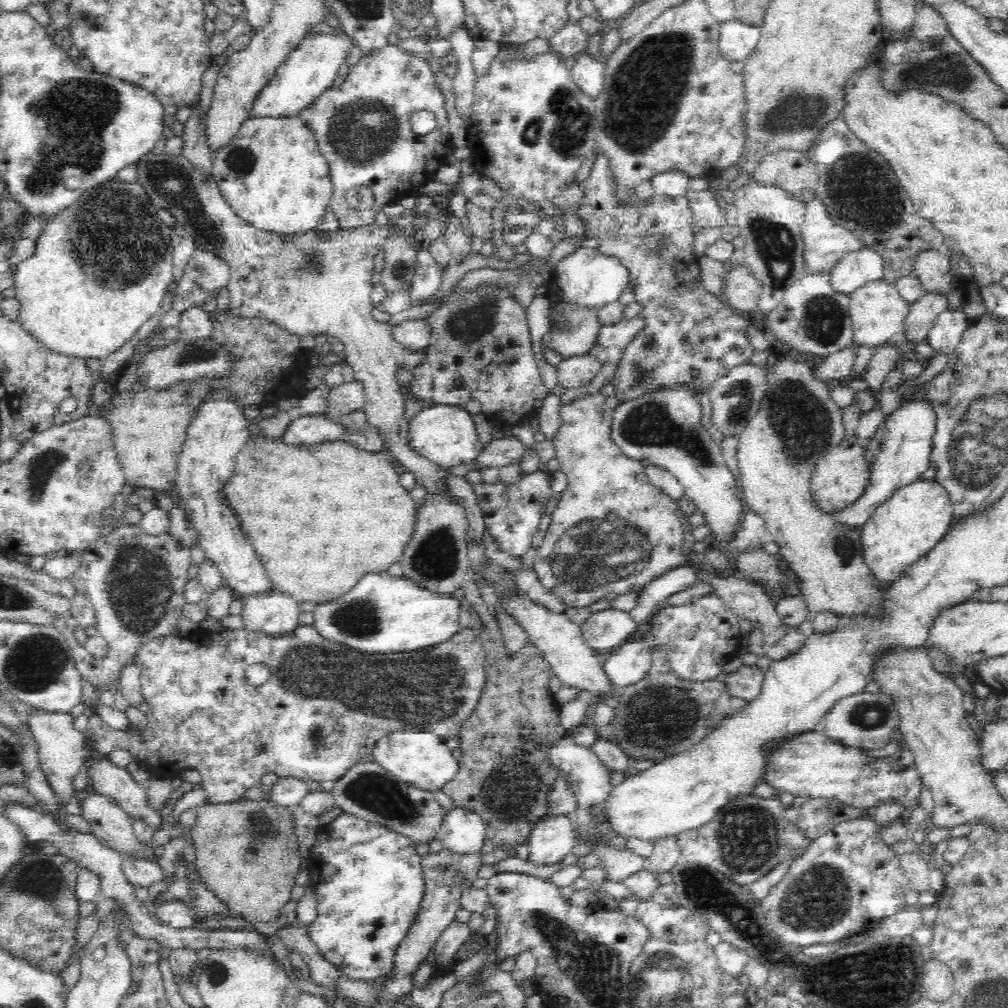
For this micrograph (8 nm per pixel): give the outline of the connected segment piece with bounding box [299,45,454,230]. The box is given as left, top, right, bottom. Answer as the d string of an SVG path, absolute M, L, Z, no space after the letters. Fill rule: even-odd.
M389 45L380 51L364 56L358 64L350 68L348 79L339 87L330 88L310 106L299 112L306 125L314 131L322 155L329 163L330 178L334 192L329 201L339 227L352 230L362 226L362 222L372 222L374 214L346 214L345 192L350 187L367 186L373 193L372 212L382 210L384 206L397 202L410 194L418 193L420 188L432 182L434 172L451 160L454 147L451 144L449 122L445 111L445 98L436 82L432 66L426 58L414 56L412 52ZM419 110L434 112L436 128L426 136L416 136L411 131L410 117Z

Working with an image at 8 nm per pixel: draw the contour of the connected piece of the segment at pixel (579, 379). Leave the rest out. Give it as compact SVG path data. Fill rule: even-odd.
M586 353L562 359L556 368L560 389L576 389L588 386L601 365L594 353Z

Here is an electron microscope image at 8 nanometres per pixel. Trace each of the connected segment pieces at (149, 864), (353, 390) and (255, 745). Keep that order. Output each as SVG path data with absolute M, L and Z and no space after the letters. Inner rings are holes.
M124 856L122 870L133 887L149 888L154 882L166 878L157 860L144 857Z
M357 380L332 387L328 396L328 410L324 415L337 420L340 415L363 410L364 393L363 386Z
M300 625L296 630L292 630L290 632L290 635L286 634L286 636L282 636L279 638L272 638L268 637L267 635L264 635L263 633L254 633L250 632L244 628L240 629L224 629L223 631L219 632L216 635L207 635L207 636L194 636L194 637L187 637L183 638L182 636L177 636L177 637L159 637L153 640L150 640L148 644L146 644L139 652L137 655L134 664L139 667L140 669L140 680L141 680L141 693L144 695L144 701L147 702L148 706L148 713L146 713L146 723L144 726L134 726L131 725L128 727L128 730L126 731L118 731L114 730L108 725L97 715L97 714L88 714L89 716L89 723L87 726L87 729L84 731L86 734L91 732L94 736L95 740L95 748L96 748L96 753L100 754L101 756L107 755L109 752L112 752L113 750L127 750L130 751L130 754L132 755L132 758L134 761L141 763L144 768L149 772L150 776L158 776L158 778L168 778L168 774L176 774L176 772L180 772L180 770L190 770L192 768L198 770L198 772L201 774L201 779L202 782L200 784L201 789L204 790L204 793L206 793L206 803L210 804L228 804L229 802L236 802L238 799L242 799L244 797L244 794L248 792L249 788L252 788L253 786L258 786L260 785L259 781L264 774L268 774L269 772L274 772L278 777L282 778L288 778L288 777L295 777L296 779L300 779L303 781L309 781L309 780L316 780L316 782L326 782L326 780L338 780L339 778L342 778L346 774L347 770L350 770L354 764L359 763L362 761L362 758L366 756L368 753L372 753L372 750L374 750L374 746L376 746L378 740L380 738L384 738L384 736L388 736L388 734L394 732L395 730L401 729L401 730L407 730L407 731L426 731L426 732L431 732L431 733L436 733L440 735L441 737L444 738L444 736L456 736L459 734L459 729L461 724L472 714L472 711L474 710L474 707L476 706L476 703L478 702L478 697L479 694L481 693L482 687L483 687L483 682L485 681L485 674L484 674L484 669L483 669L483 652L484 648L482 645L482 640L480 639L479 636L480 631L470 629L468 627L460 630L457 632L455 635L456 638L450 638L450 642L444 642L442 646L432 646L432 648L426 648L426 650L416 650L414 654L412 652L404 652L404 654L364 654L358 650L354 650L352 648L348 648L348 646L344 646L342 644L336 643L336 642L331 642L328 641L324 636L320 635L320 631L314 627L314 625ZM254 663L264 663L270 667L270 676L268 676L268 680L266 680L266 684L262 684L262 686L250 686L248 682L246 682L246 679L244 678L244 669L249 665L249 664L254 664Z

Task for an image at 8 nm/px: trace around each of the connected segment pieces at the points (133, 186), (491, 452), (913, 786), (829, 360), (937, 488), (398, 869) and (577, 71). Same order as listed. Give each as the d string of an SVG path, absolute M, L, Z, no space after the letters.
M112 177L106 182L97 184L96 188L90 187L82 193L82 196L72 206L59 210L49 218L52 218L52 220L42 228L40 236L31 242L31 247L34 248L32 256L26 258L26 260L22 260L22 262L18 262L18 265L14 266L15 298L20 303L18 317L20 325L26 331L36 335L42 343L46 343L46 346L50 347L50 350L56 351L56 353L80 357L82 359L102 359L126 344L140 330L140 326L144 322L148 322L158 312L160 304L162 304L162 300L166 296L166 288L168 288L168 284L170 284L173 277L171 243L171 232L173 229L158 219L158 208L150 200L149 194L144 190L143 186L140 186L137 182L122 182L117 177Z
M512 433L499 439L493 438L483 446L472 461L472 468L482 470L482 468L499 468L507 464L519 463L525 448L526 446Z
M819 730L794 736L776 746L766 766L766 782L779 794L832 799L867 813L887 801L914 809L919 804L923 787L915 767L915 756L906 746L885 757L870 757L865 749L846 746Z
M853 340L846 348L825 357L818 368L814 369L814 375L824 382L850 376L854 370L856 352L858 344Z
M920 479L894 494L861 529L864 563L882 585L894 582L910 564L934 548L953 522L949 492L936 481Z
M342 812L326 825L320 825L308 870L310 886L317 898L316 918L305 925L305 934L319 956L350 980L376 982L392 972L398 945L414 924L424 896L424 873L420 854L412 839L377 822Z
M587 52L580 53L569 62L571 77L574 83L591 98L595 99L603 90L605 67L602 62L592 58Z

